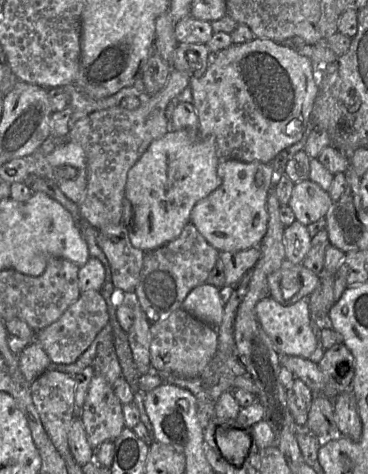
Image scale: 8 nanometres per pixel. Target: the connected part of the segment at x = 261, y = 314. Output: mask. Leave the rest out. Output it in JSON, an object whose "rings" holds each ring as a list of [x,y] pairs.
{"rings":[[[269,295],[257,303],[255,311],[260,325],[279,353],[303,358],[315,356],[315,350],[319,343],[311,325],[308,298],[302,298],[295,303],[284,305]]]}

